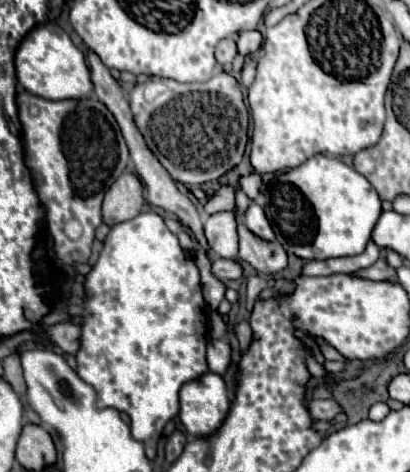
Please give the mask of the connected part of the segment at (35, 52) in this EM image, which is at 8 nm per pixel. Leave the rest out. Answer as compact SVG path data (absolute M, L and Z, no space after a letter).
M42 23L36 25L26 37L20 41L16 49L16 77L18 83L44 99L82 99L90 97L92 93L92 81L90 81L90 69L86 65L84 53L70 41L68 33L60 29L56 23Z

